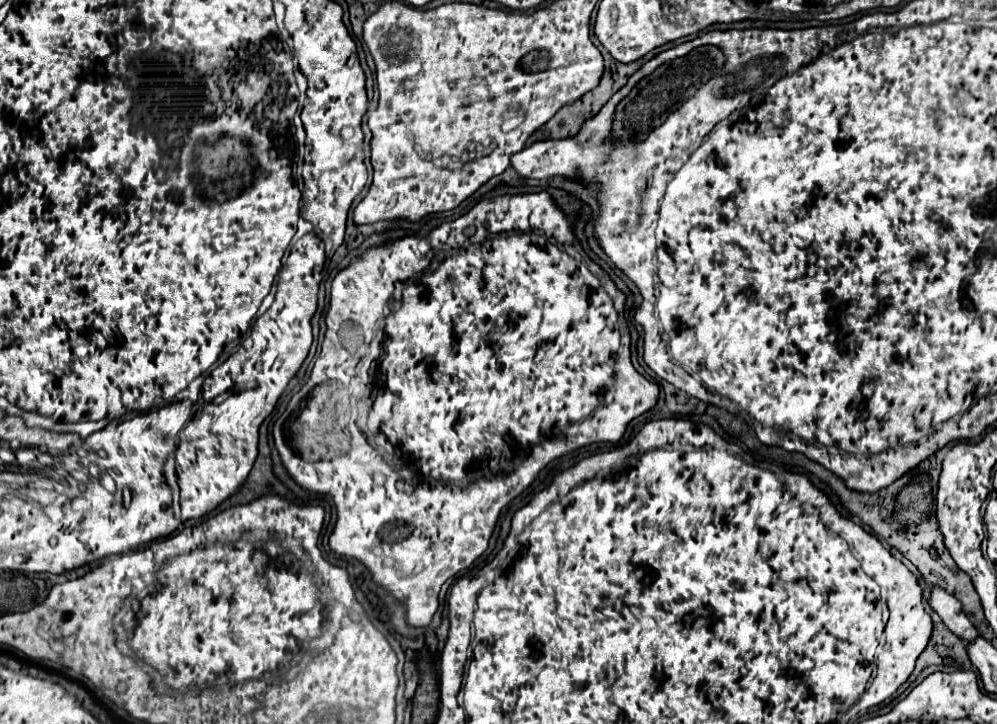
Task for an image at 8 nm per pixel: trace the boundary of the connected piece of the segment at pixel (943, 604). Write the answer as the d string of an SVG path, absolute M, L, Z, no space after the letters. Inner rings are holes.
M933 586L929 604L931 604L931 608L943 618L945 626L947 626L955 636L959 636L961 640L973 642L973 638L979 636L977 628L975 628L973 622L965 616L965 612L961 610L961 602L959 602L955 596L947 594L947 592L941 590L939 586Z

